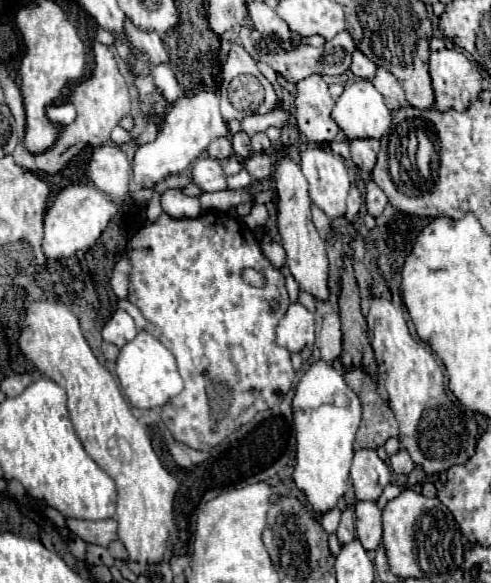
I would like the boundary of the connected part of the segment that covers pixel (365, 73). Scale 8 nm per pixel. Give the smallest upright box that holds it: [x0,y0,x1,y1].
[349,50,377,80]

